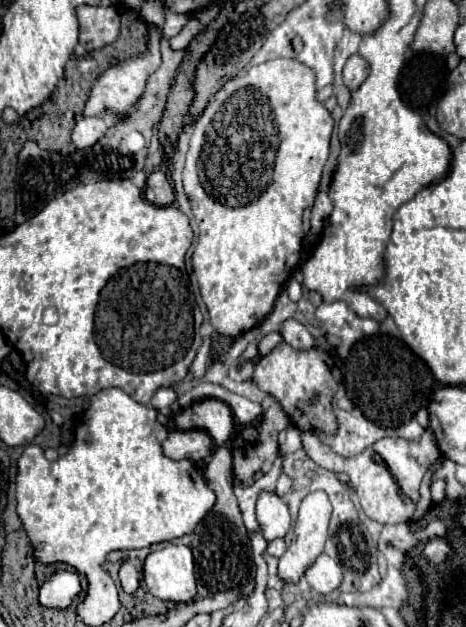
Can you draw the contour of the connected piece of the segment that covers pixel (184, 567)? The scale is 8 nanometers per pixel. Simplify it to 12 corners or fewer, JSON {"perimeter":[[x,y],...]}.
{"perimeter":[[192,535],[148,554],[152,596],[190,602],[196,594]]}

